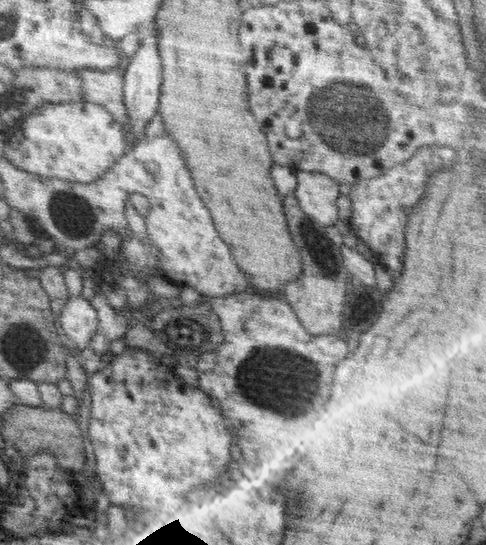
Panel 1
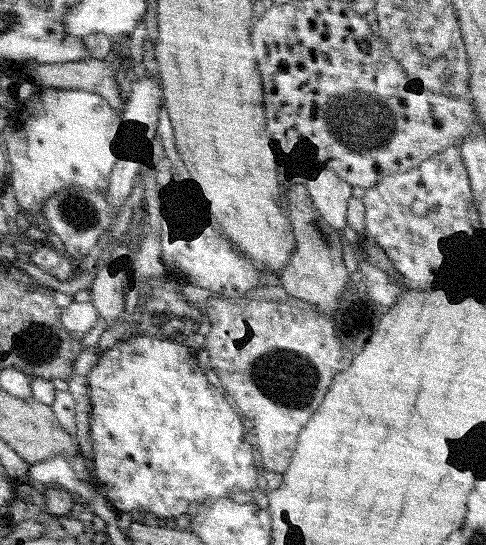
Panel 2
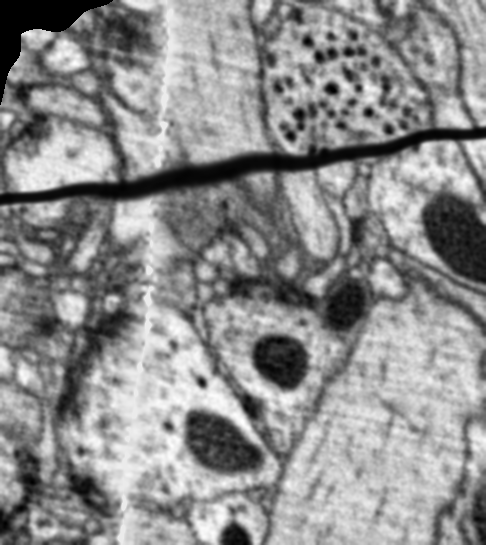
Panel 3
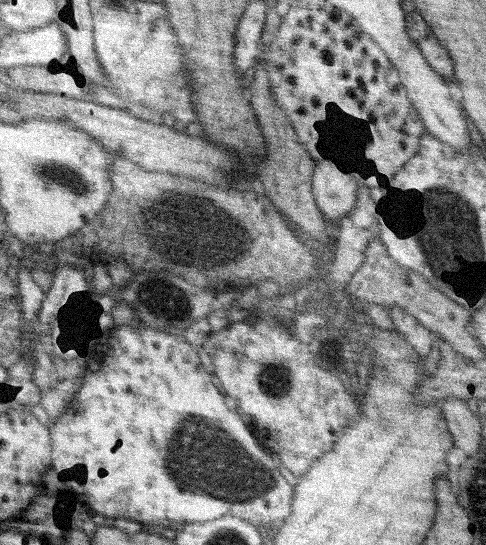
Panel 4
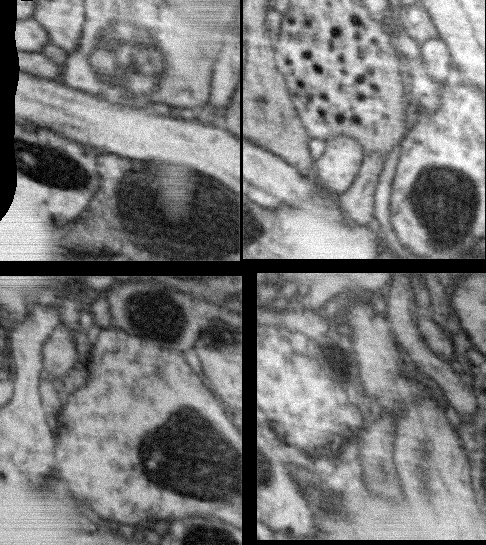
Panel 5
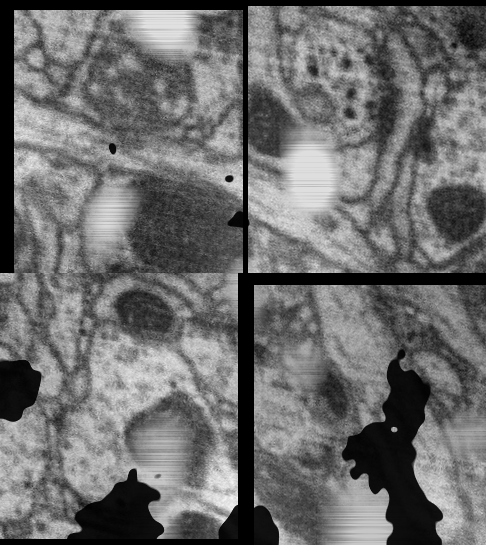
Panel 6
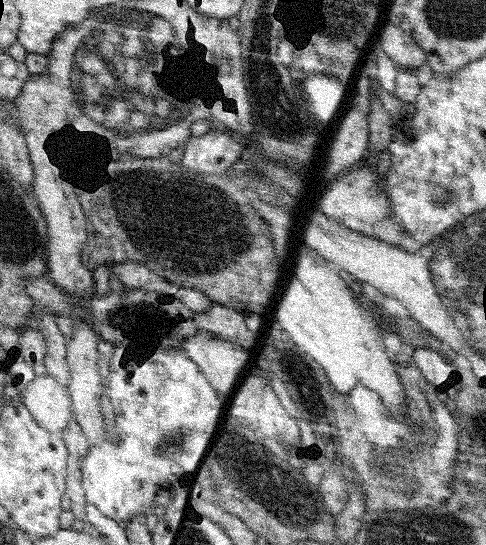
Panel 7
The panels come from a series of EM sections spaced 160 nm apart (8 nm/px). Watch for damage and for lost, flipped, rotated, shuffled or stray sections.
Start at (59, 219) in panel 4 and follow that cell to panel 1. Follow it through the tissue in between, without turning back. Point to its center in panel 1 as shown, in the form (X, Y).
(79, 142)

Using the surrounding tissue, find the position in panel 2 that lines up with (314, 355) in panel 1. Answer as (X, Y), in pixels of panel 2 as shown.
(321, 351)

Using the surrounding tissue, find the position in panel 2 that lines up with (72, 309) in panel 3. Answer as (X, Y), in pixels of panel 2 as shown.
(76, 326)

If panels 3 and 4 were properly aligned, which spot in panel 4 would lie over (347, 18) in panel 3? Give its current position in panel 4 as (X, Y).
(344, 7)

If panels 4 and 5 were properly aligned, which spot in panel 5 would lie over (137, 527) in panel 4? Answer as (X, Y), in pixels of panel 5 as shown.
(135, 530)

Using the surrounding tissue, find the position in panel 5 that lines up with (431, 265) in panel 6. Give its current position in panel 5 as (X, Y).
(426, 246)

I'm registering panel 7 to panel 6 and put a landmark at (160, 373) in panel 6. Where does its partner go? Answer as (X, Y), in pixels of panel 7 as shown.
(182, 386)

